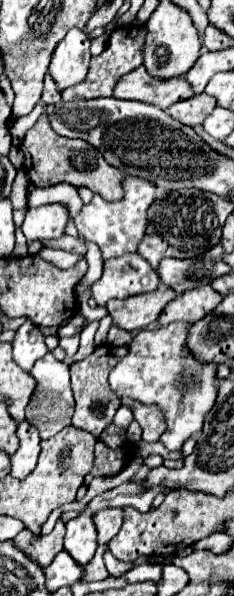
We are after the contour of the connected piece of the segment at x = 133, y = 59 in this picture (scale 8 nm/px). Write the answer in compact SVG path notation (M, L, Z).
M126 26L126 28L116 28L110 38L108 38L108 44L100 56L94 56L92 62L90 62L90 70L88 70L88 76L84 82L72 86L72 88L66 88L62 90L62 100L64 102L70 102L76 98L82 98L82 100L90 100L90 98L100 98L100 96L112 96L118 80L125 74L132 72L134 68L138 68L142 62L144 62L144 44L146 44L146 26Z

